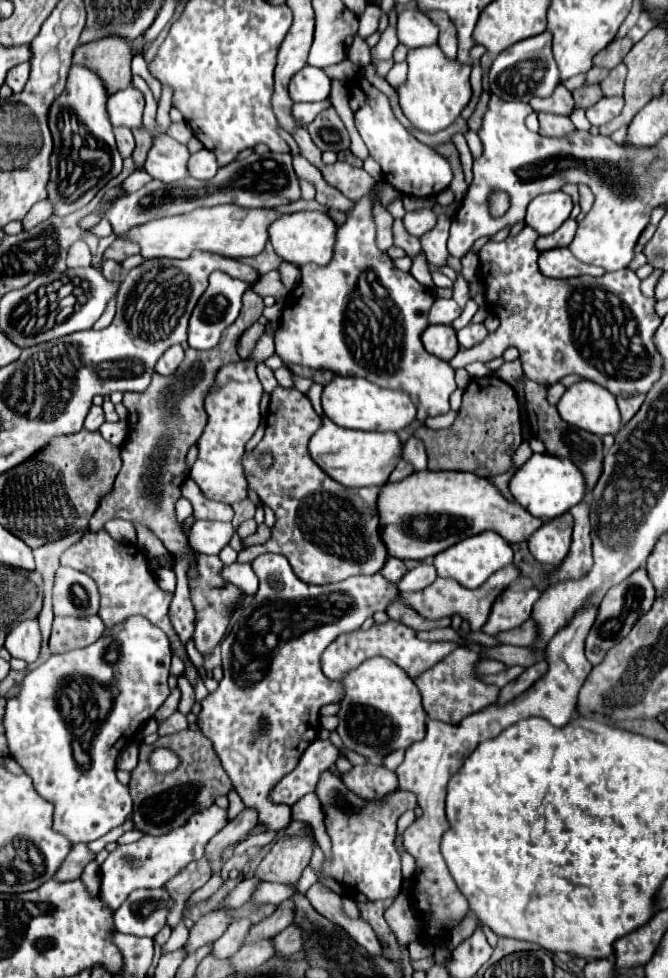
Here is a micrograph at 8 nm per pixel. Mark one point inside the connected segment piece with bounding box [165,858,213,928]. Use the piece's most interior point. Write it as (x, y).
(180, 887)

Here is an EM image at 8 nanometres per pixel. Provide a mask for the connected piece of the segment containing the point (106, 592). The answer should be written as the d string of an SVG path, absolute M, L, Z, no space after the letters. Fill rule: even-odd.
M87 530L79 542L69 546L61 554L61 566L81 570L95 580L99 594L101 594L101 606L97 614L105 622L107 628L113 628L125 622L133 614L143 614L147 620L151 620L155 626L159 626L169 636L171 650L181 660L189 658L179 634L175 632L169 620L169 604L171 604L173 594L159 588L159 584L155 582L155 574L149 568L149 560L145 558L145 552L141 552L137 546L117 542L105 530L99 530L99 532Z

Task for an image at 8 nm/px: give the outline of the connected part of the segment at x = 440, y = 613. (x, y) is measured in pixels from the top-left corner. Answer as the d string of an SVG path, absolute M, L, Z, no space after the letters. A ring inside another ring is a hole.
M511 564L507 568L501 568L499 572L495 572L493 576L489 576L489 580L485 584L481 584L481 588L475 588L475 590L469 590L469 588L463 588L461 584L457 584L455 580L447 580L447 578L437 578L431 586L427 586L425 590L419 590L419 592L405 592L401 594L403 600L413 606L421 616L425 618L443 618L443 616L453 616L453 614L461 614L465 620L469 620L471 624L471 630L479 630L487 618L489 618L489 612L491 612L491 606L495 602L495 598L499 596L499 592L503 592L515 578L519 576L519 570Z

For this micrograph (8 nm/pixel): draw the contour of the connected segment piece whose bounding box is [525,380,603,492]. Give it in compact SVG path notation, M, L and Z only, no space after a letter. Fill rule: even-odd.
M533 380L525 382L525 402L527 402L527 418L531 424L531 432L537 440L541 440L547 448L549 454L555 456L565 456L571 458L583 472L585 482L587 482L587 492L591 492L591 488L595 486L597 478L601 476L601 466L603 466L603 444L601 438L595 434L589 434L587 430L575 428L571 424L567 424L565 420L561 420L557 408L553 404L547 402L547 386L537 384Z

